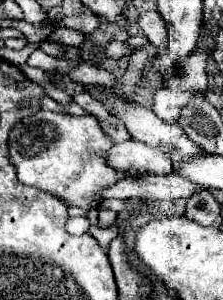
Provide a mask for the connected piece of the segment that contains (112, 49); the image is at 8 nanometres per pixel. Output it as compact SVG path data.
M111 41L111 43L105 45L105 55L107 55L109 59L119 59L119 57L129 55L129 53L133 53L133 49L129 49L129 47L127 47L125 43L121 43L121 41Z

